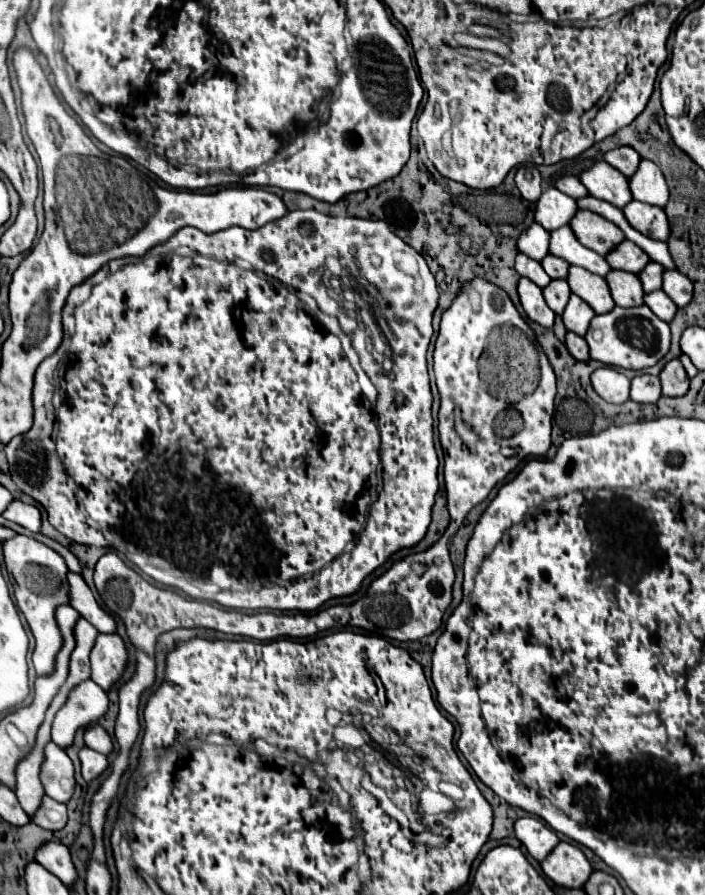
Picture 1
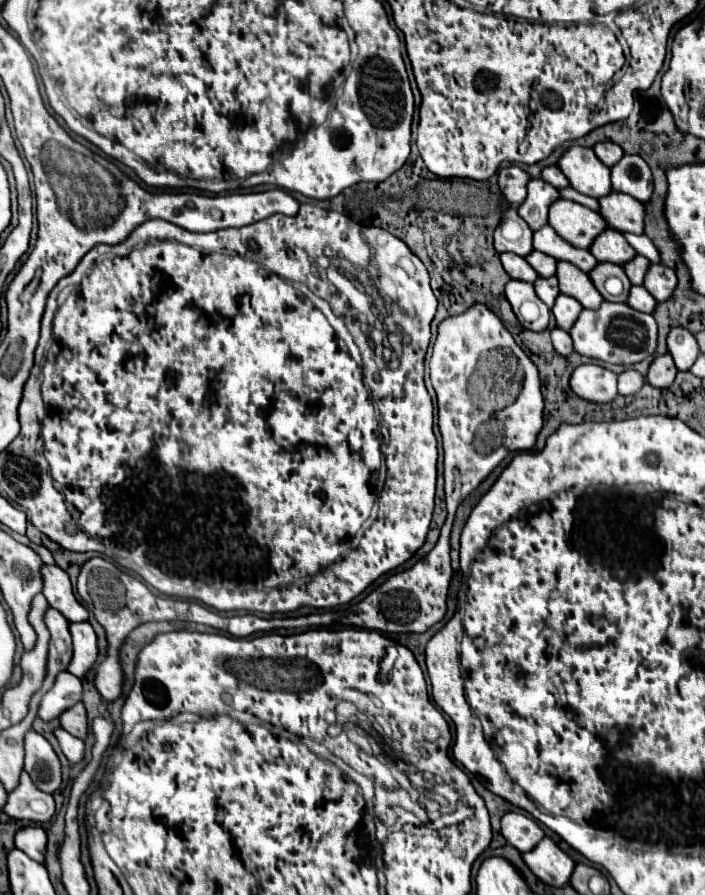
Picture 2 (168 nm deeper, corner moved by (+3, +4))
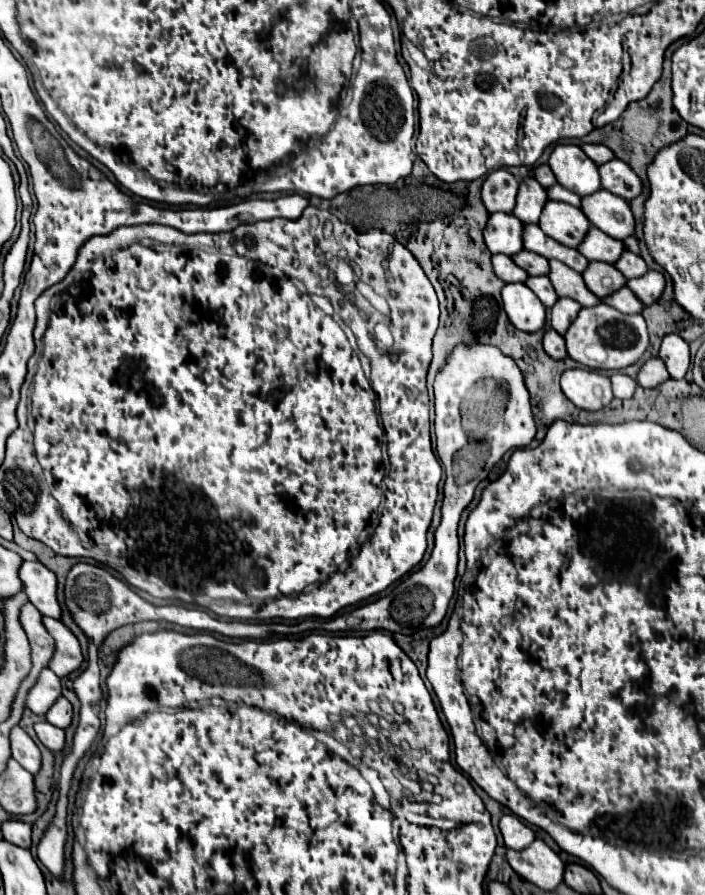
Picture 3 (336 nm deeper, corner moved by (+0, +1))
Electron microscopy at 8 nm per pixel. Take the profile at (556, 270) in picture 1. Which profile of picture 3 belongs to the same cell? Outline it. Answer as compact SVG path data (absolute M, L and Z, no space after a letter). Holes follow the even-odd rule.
M521 250L521 252L517 252L517 254L511 256L511 258L513 258L513 262L515 262L519 268L523 268L529 276L543 276L543 274L549 272L549 262L547 262L543 256L537 256L537 254L529 252L529 250Z

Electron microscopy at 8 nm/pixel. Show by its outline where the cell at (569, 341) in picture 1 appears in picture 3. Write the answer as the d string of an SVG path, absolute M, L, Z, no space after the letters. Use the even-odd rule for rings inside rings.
M549 328L549 330L545 332L545 336L543 336L543 350L545 350L551 358L555 358L555 360L561 360L561 358L567 356L567 352L565 352L565 340L563 340L561 334L553 332L553 328Z

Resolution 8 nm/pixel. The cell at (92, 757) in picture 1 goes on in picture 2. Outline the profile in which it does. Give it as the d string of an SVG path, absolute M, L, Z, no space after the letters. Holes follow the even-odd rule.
M56 729L54 735L58 737L62 753L68 757L70 763L80 763L84 759L84 741L82 739L66 733L64 729Z

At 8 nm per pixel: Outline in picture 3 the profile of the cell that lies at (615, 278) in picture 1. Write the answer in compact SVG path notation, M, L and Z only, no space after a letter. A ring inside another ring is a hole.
M589 262L589 266L585 268L585 272L581 276L583 276L587 288L595 296L599 296L599 298L607 296L607 292L613 292L613 290L623 288L625 282L627 282L625 276L621 276L621 272L617 272L617 268L613 268L611 264L605 264L605 262ZM603 278L611 278L613 280L613 286L611 288L605 288L603 282L601 282Z

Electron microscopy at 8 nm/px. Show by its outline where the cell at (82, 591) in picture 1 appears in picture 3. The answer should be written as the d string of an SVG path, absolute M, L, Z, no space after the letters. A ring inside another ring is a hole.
M23 562L19 568L19 580L23 582L23 592L27 594L27 600L43 614L51 618L61 618L61 606L57 602L57 578L49 568L45 568L41 562Z

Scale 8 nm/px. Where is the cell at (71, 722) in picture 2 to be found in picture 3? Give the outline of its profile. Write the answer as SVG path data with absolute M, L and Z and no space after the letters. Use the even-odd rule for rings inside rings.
M59 696L55 700L55 704L47 710L45 718L47 718L47 722L55 724L57 728L67 728L71 724L71 718L73 718L73 708L71 708L69 700L65 700L63 696Z

